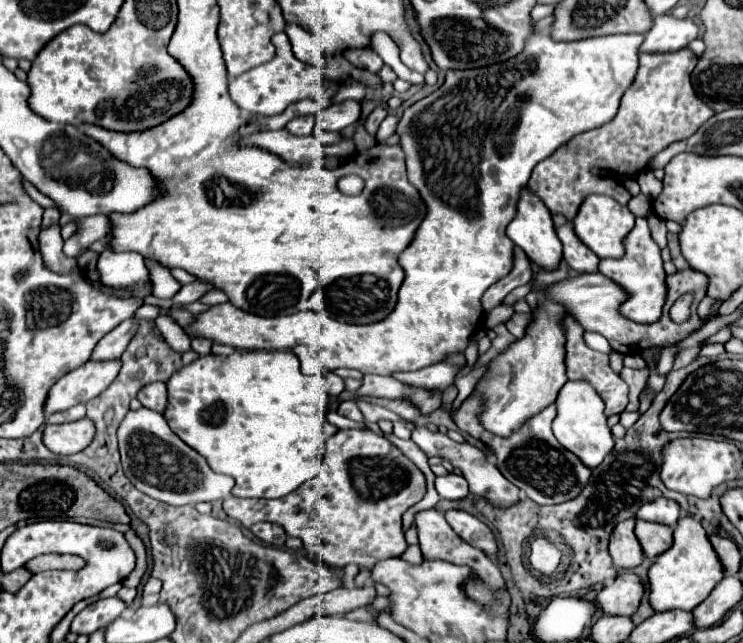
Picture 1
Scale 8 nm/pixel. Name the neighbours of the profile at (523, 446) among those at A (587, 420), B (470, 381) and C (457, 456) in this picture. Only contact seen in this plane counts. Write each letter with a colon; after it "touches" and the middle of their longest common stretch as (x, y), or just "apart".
A: touches (562, 444)
B: touches (462, 403)
C: touches (507, 478)

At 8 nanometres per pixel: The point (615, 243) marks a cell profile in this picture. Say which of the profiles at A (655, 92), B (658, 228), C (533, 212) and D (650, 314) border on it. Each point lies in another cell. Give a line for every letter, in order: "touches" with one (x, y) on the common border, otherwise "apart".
A: touches (579, 206)
B: apart
C: apart
D: touches (622, 244)

